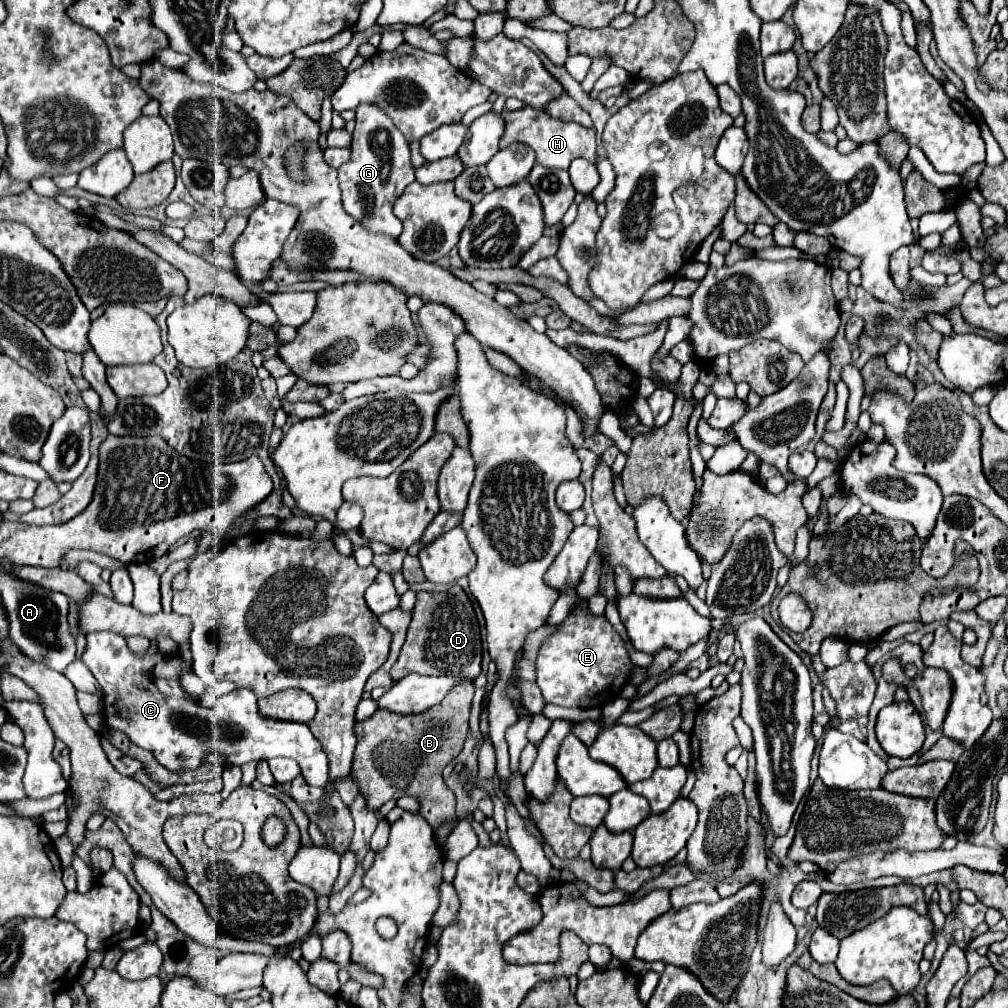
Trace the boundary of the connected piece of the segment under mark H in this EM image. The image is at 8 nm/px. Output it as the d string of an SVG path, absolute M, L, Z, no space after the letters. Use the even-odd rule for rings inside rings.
M525 107L519 111L503 109L503 119L507 127L501 139L501 149L509 147L511 143L525 143L537 153L537 163L545 167L555 167L555 169L569 169L569 163L577 157L583 157L591 163L597 161L595 129L587 129L577 123L565 123L561 119L553 119L543 109L533 109L533 107Z

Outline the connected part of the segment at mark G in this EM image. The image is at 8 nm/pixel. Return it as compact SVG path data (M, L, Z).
M363 103L355 109L351 159L337 171L343 193L343 209L361 221L367 229L397 237L403 227L401 221L393 215L393 201L397 201L403 189L415 181L415 169L409 161L407 139L377 103Z

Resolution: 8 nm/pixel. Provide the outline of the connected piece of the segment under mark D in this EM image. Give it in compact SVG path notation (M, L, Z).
M453 585L447 591L431 593L419 591L417 605L413 609L413 621L407 629L405 645L399 653L399 659L391 667L393 681L409 673L421 675L453 675L463 679L477 679L481 673L481 635L475 611L469 597L459 585Z

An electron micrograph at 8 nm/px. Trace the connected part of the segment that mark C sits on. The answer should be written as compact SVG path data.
M109 631L87 633L87 647L81 659L89 667L89 671L97 677L97 681L105 691L103 703L105 703L107 725L127 733L135 745L151 751L155 759L171 771L197 769L203 763L221 763L221 759L223 765L243 765L253 759L269 761L273 757L291 757L299 763L301 775L309 785L327 787L331 783L327 755L321 749L321 743L309 731L309 727L291 721L267 721L257 713L257 697L251 689L235 689L233 693L217 699L215 709L203 709L199 707L197 701L191 701L181 689L179 679L183 675L183 661L177 655L165 655L159 649L149 647L145 657L137 657L135 653L129 651L125 637Z

